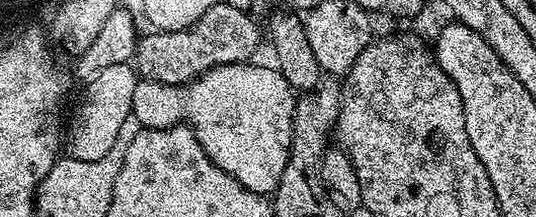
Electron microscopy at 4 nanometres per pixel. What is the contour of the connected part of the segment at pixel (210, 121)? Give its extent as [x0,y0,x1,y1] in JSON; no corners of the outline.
[131,62,298,195]

